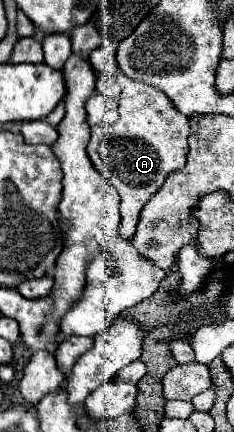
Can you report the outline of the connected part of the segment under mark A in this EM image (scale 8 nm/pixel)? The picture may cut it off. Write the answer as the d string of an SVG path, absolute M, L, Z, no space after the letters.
M122 72L116 76L122 86L120 92L120 120L110 126L94 126L92 140L88 144L88 156L96 170L118 190L120 194L120 236L130 240L134 236L140 210L158 192L166 176L180 170L188 154L188 134L190 124L184 114L180 114L170 98L160 90L132 80Z

